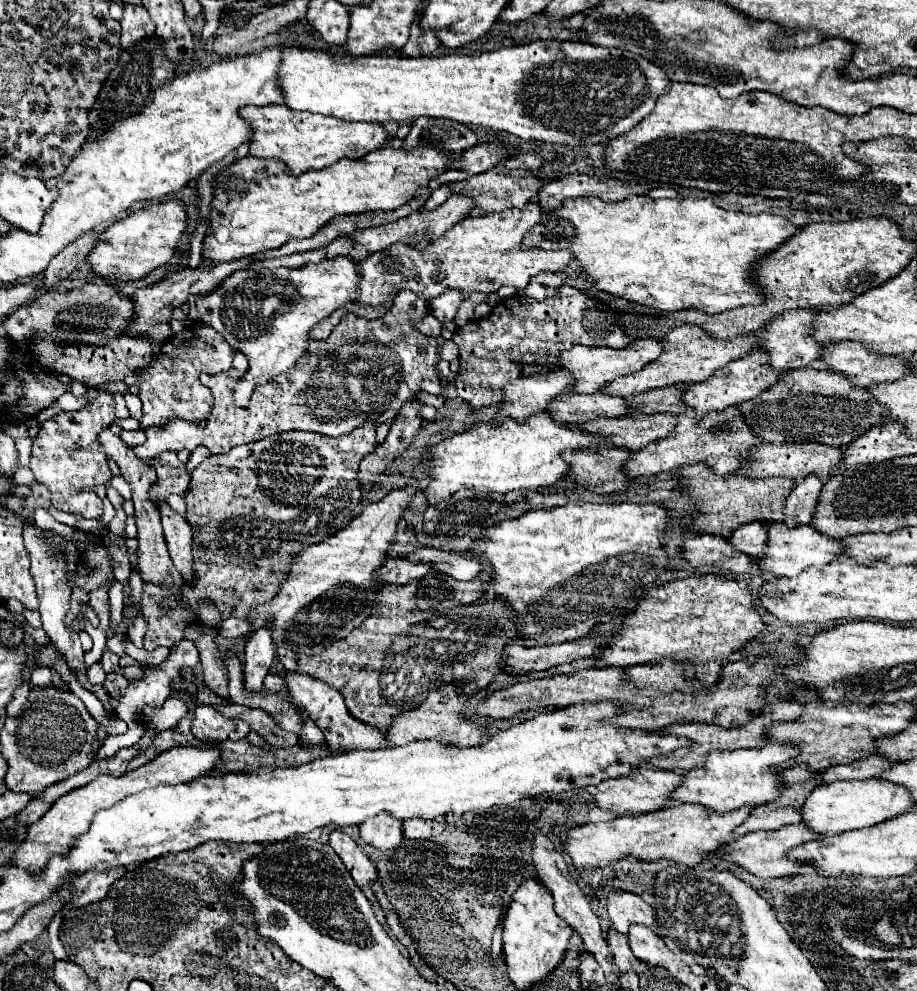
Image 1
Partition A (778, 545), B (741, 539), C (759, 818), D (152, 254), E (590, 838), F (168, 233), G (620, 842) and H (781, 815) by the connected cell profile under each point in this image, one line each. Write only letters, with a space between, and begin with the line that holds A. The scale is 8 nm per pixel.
A
B
C H
D F
E G

